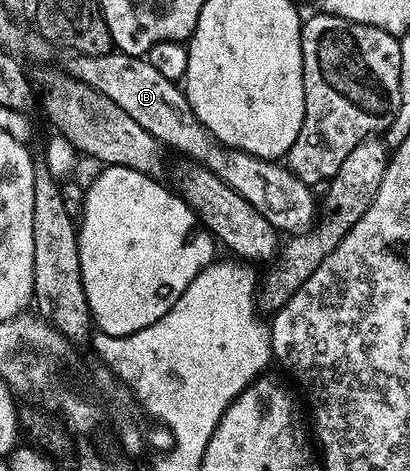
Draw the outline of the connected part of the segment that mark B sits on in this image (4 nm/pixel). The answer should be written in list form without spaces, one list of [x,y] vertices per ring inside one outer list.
[[[64,52],[60,62],[63,73],[71,75],[78,82],[86,83],[91,90],[114,100],[126,116],[131,116],[150,136],[154,136],[165,147],[170,146],[182,154],[186,154],[193,163],[202,165],[214,172],[238,196],[250,200],[272,227],[278,232],[285,230],[285,235],[299,234],[308,229],[318,218],[318,198],[313,194],[309,183],[298,180],[287,165],[270,158],[259,158],[241,150],[231,150],[209,132],[194,116],[194,108],[186,100],[183,89],[177,83],[166,80],[159,74],[147,57],[134,54],[109,52],[107,54],[78,54]]]

